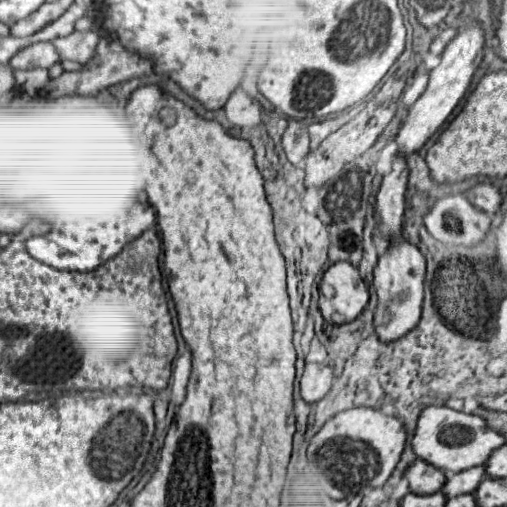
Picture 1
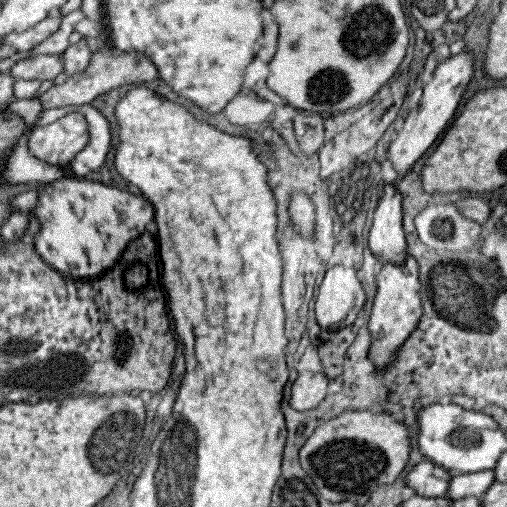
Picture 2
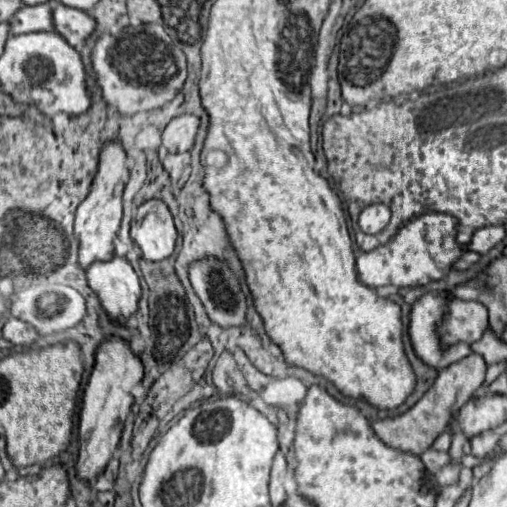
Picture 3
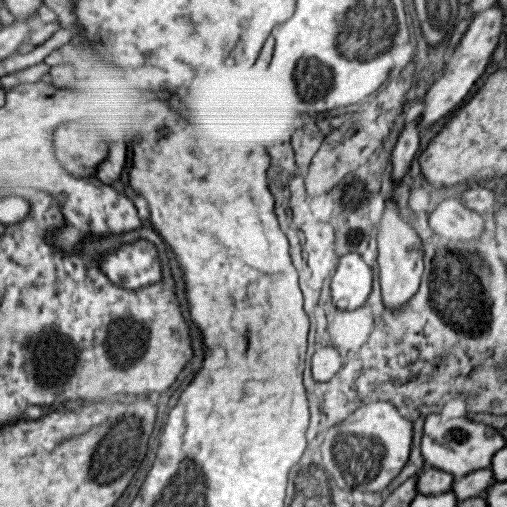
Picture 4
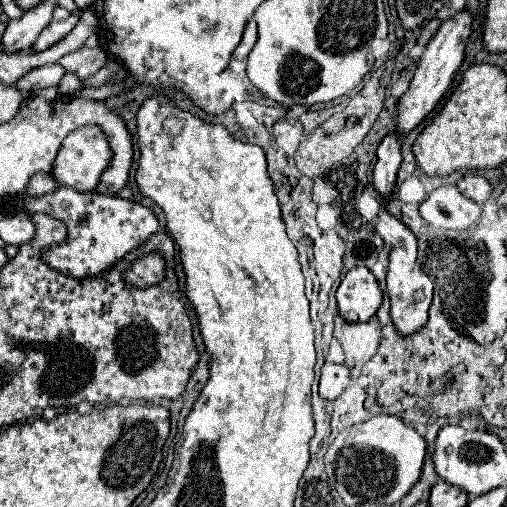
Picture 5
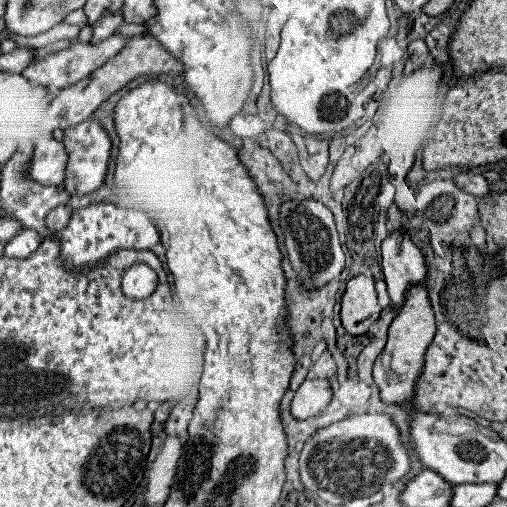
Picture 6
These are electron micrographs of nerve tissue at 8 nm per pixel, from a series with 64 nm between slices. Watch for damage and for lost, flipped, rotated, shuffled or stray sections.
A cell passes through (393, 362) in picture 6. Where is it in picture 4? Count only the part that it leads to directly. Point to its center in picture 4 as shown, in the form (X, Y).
(400, 250)

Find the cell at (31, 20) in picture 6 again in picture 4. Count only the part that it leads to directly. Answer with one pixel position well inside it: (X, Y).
(1, 45)

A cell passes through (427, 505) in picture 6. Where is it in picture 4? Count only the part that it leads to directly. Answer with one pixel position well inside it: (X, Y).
(431, 482)

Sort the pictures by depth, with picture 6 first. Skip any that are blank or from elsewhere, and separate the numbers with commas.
6, 3, 2, 1, 5, 4

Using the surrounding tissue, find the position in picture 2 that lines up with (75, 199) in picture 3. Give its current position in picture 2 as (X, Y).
(422, 337)

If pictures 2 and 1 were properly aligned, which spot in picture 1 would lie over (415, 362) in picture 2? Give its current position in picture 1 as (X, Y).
(411, 364)

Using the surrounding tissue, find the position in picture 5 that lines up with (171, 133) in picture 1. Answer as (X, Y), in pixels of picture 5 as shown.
(175, 141)

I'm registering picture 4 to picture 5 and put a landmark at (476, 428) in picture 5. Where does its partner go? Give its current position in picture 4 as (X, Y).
(455, 413)

